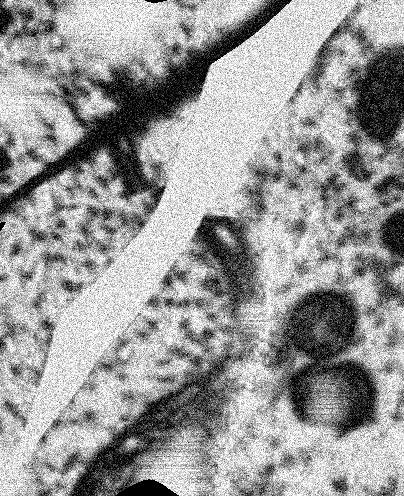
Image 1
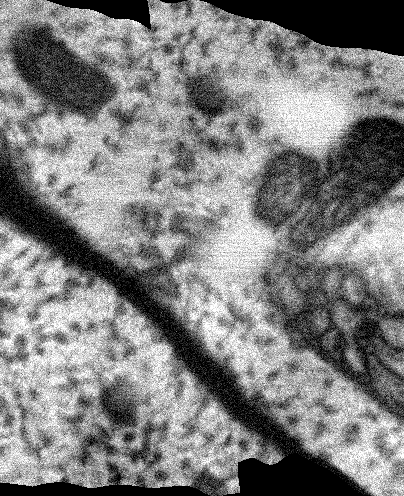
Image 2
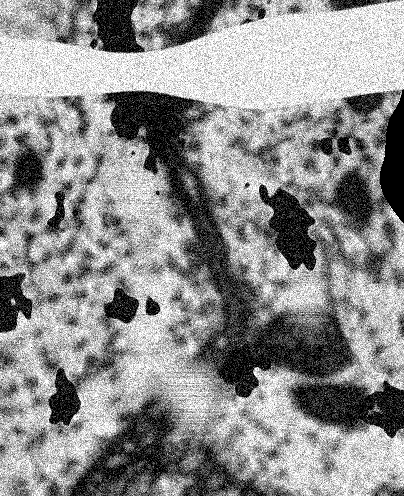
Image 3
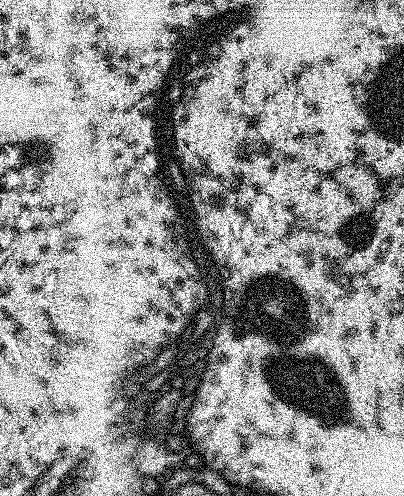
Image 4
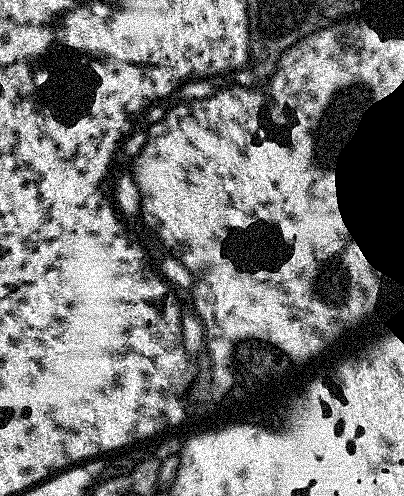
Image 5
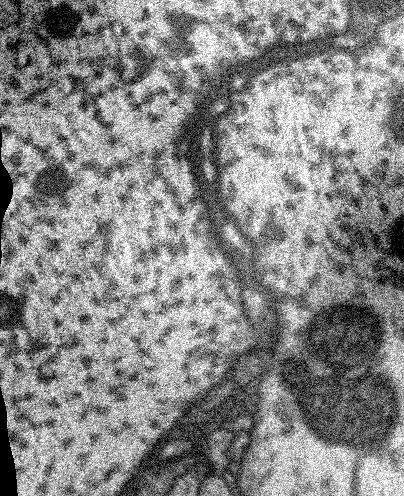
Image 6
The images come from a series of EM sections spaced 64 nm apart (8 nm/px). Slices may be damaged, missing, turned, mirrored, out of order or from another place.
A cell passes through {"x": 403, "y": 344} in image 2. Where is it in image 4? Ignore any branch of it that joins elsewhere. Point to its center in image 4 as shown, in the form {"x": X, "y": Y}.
{"x": 152, "y": 459}

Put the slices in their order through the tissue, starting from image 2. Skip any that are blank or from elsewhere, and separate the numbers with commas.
2, 5, 6, 1, 4, 3

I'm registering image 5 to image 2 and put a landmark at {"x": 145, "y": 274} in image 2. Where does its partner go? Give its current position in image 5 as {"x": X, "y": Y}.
{"x": 159, "y": 238}

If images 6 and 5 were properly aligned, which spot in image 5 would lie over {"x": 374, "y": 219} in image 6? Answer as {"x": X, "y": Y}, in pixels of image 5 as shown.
{"x": 300, "y": 261}

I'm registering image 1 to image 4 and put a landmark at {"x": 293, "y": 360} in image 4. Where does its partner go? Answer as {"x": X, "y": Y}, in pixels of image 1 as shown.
{"x": 327, "y": 375}

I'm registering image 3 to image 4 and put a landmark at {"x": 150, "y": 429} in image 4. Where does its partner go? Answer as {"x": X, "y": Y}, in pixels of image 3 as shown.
{"x": 162, "y": 462}

